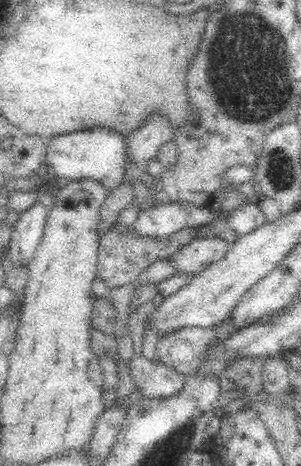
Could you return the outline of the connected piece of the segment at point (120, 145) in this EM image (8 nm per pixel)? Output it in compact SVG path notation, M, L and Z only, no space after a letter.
M106 125L94 126L92 130L73 131L50 139L50 148L44 168L50 176L66 177L66 179L91 179L104 186L106 193L116 192L122 184L129 181L128 172L132 170L134 159L130 155L130 147L126 143L128 133L116 131Z

